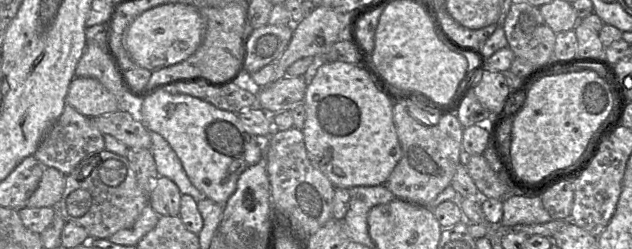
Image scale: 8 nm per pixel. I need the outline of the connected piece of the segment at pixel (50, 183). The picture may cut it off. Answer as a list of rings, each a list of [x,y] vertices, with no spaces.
[[[53,167],[45,168],[40,182],[26,203],[26,207],[56,207],[65,189],[66,176]]]

